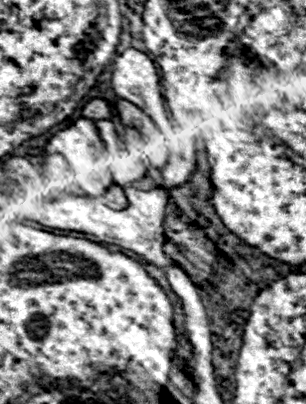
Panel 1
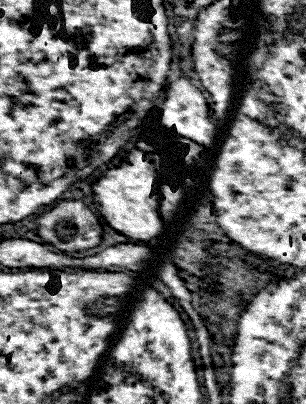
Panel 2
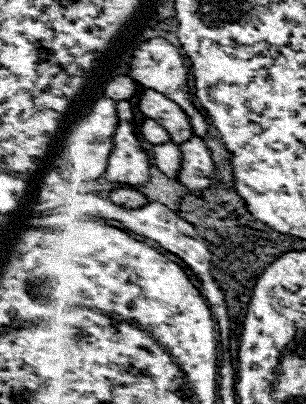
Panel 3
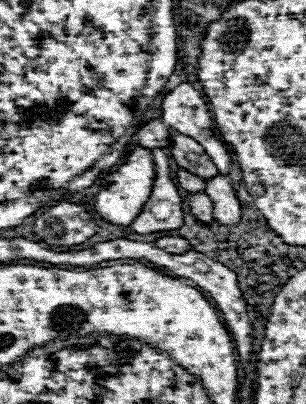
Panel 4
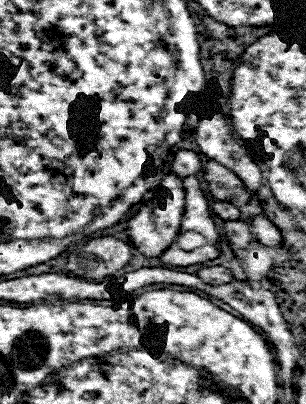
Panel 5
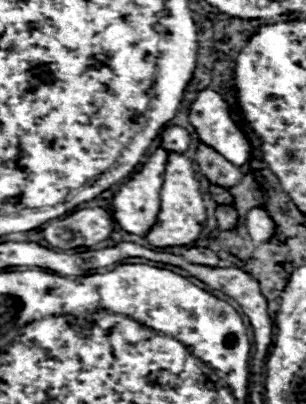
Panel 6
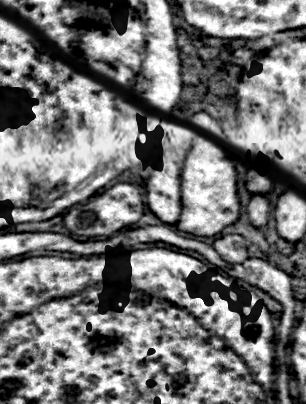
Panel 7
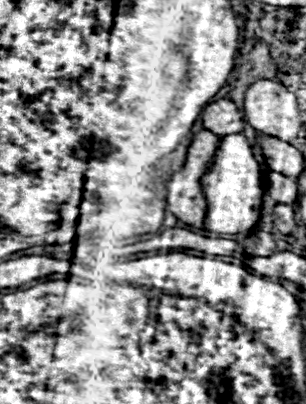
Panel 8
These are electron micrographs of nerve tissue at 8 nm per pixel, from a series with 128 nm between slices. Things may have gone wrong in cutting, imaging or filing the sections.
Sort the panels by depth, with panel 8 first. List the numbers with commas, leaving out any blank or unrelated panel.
8, 7, 6, 5, 4, 3, 2, 1

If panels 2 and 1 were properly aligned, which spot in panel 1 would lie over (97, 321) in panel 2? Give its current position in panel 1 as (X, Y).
(62, 280)

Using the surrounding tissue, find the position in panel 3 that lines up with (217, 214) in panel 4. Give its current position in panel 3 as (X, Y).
(200, 180)

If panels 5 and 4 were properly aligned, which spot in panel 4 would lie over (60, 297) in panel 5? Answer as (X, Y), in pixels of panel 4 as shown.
(32, 264)

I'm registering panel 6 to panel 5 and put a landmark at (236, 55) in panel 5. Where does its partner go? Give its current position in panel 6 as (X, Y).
(222, 33)

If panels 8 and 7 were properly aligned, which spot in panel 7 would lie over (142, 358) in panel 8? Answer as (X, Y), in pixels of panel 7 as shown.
(116, 361)

